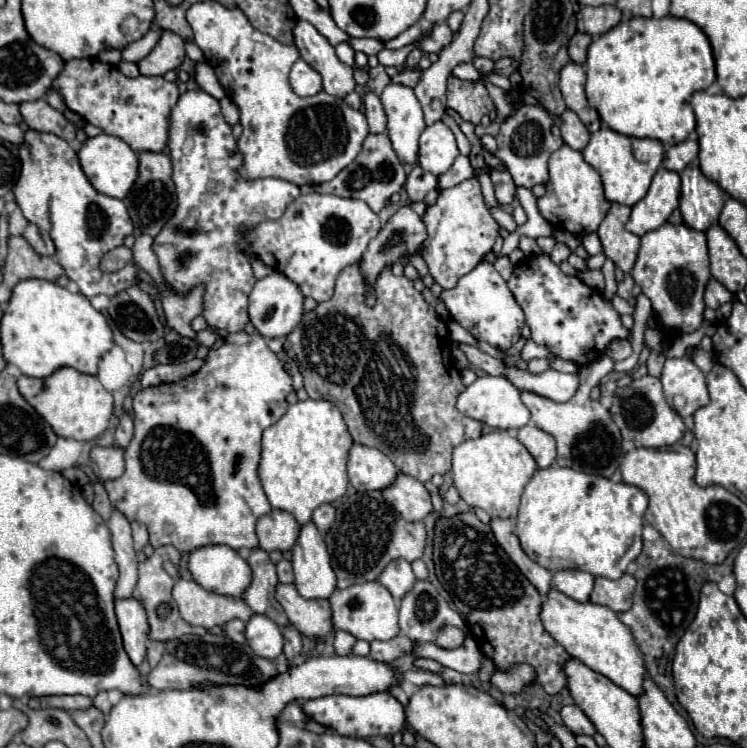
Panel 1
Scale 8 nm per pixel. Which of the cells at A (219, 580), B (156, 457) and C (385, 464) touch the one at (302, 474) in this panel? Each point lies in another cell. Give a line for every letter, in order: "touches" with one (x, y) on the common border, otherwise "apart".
A: apart
B: touches (259, 459)
C: touches (346, 464)

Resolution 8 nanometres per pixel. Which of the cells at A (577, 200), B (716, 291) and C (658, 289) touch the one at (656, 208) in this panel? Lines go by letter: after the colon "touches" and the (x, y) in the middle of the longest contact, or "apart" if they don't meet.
A: apart
B: apart
C: touches (653, 229)

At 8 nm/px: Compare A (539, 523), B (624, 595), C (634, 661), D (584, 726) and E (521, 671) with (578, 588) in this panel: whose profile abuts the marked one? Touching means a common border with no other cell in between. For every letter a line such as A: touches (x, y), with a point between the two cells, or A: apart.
A: touches (588, 572)
B: touches (592, 590)
C: touches (568, 596)
D: apart
E: apart

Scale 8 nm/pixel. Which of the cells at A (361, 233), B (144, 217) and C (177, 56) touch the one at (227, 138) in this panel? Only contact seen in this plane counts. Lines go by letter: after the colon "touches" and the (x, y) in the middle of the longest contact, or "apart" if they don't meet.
A: touches (265, 221)
B: touches (175, 192)
C: apart

